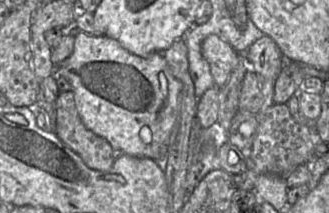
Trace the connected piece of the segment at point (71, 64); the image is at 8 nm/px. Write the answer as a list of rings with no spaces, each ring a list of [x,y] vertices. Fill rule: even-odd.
[[[79,31],[75,34],[72,54],[56,71],[71,84],[78,114],[86,128],[105,138],[115,152],[154,159],[165,170],[171,133],[180,112],[182,83],[172,75],[163,52],[140,57],[107,35],[93,36]]]

